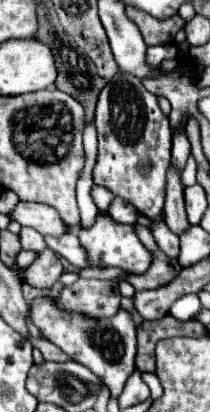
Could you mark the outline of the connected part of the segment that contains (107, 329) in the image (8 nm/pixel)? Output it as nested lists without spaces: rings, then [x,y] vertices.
[[[38,298],[30,306],[32,322],[42,330],[42,334],[62,348],[72,360],[84,364],[92,372],[96,372],[98,378],[110,388],[112,396],[120,396],[124,390],[124,384],[128,380],[128,374],[134,372],[134,356],[136,356],[136,326],[132,322],[132,316],[126,310],[120,310],[114,318],[102,318],[92,320],[84,316],[70,316],[58,310],[52,302],[52,298]]]

